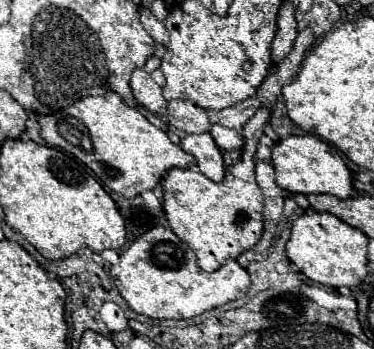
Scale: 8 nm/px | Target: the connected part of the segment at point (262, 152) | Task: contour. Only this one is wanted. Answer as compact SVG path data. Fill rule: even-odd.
M263 135L261 139L259 139L259 147L257 147L257 159L263 159L263 161L269 161L271 159L271 149L273 149L273 139L269 139L267 135Z

